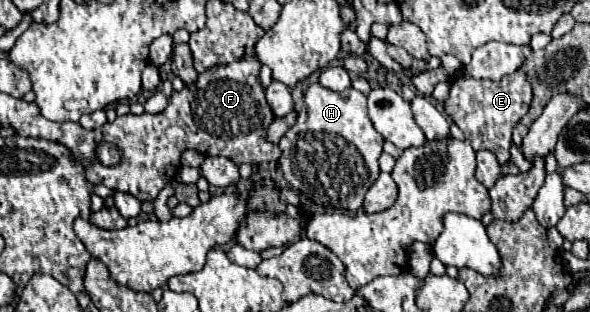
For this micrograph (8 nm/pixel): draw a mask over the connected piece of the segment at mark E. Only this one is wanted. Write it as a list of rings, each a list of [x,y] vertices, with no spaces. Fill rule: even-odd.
[[[523,68],[503,76],[501,80],[475,80],[471,76],[457,74],[449,82],[449,96],[443,102],[445,112],[453,118],[453,122],[461,128],[465,138],[471,142],[475,150],[491,150],[499,164],[505,166],[511,160],[511,132],[521,122],[521,118],[529,112],[533,102],[533,90],[527,80]]]

